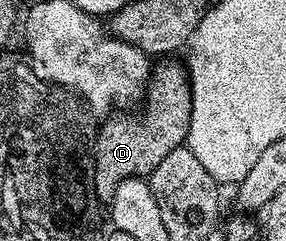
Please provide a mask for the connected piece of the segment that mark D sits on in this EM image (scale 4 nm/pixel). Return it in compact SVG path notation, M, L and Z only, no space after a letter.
M176 60L165 61L168 62L165 66L157 65L153 69L152 77L148 79L147 91L142 99L144 111L141 112L140 118L113 117L108 120L113 120L113 122L108 122L105 126L103 123L99 127L94 147L94 188L96 197L101 203L111 203L119 182L127 178L147 179L154 172L154 168L158 168L158 164L162 164L162 160L166 160L166 156L174 152L174 148L187 143L192 115L192 83L188 80L187 69L181 63L179 66L178 63L172 61Z

